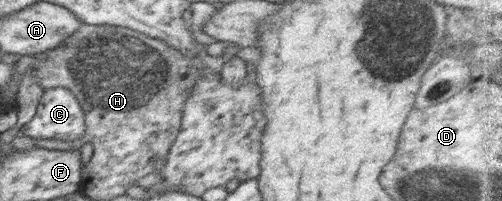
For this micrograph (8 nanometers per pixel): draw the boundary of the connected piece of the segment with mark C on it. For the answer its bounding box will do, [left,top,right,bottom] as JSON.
[20,87,86,139]

